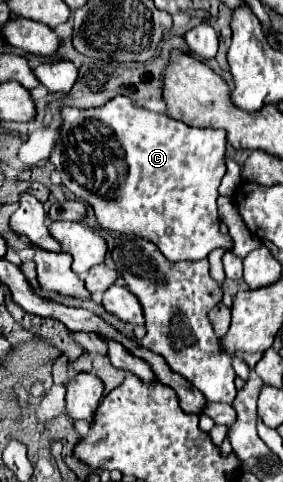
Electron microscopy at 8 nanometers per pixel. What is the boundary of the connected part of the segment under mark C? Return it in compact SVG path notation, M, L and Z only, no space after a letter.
M116 96L102 108L64 108L60 140L50 162L62 176L62 184L94 210L104 230L134 234L154 242L160 252L172 260L202 260L214 248L232 248L232 240L220 234L216 212L218 186L226 174L226 134L212 128L194 128L170 116L154 114L132 104L126 96Z

